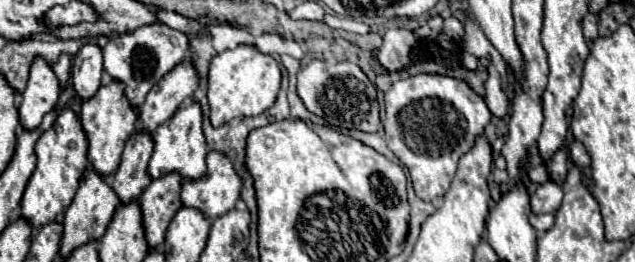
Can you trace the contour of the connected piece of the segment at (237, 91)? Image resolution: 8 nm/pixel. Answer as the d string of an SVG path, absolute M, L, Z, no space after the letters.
M238 45L236 49L228 49L218 53L210 61L208 69L208 105L210 105L210 123L212 127L220 127L234 117L254 117L274 105L278 89L280 89L280 67L278 63L250 45Z

